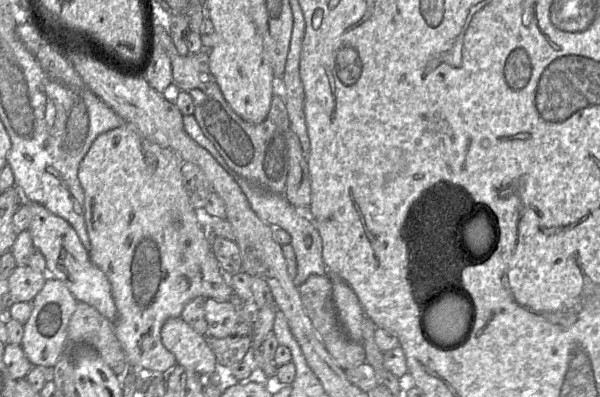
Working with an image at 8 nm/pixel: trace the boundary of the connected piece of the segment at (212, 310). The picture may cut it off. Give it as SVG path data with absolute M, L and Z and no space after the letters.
M207 298L204 307L207 334L213 337L225 338L229 336L240 321L239 308L234 300L219 302Z

